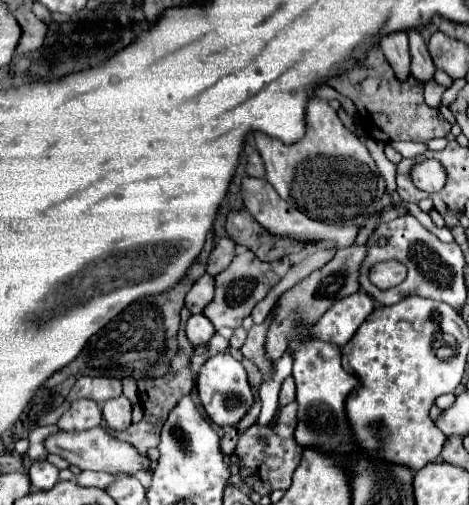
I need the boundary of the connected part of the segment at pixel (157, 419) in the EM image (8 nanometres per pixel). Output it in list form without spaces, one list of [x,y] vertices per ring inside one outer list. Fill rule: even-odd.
[[[182,309],[182,323],[180,323],[180,331],[178,331],[178,355],[176,359],[172,361],[172,371],[164,377],[164,379],[144,379],[138,383],[138,391],[140,391],[140,401],[142,401],[142,411],[144,411],[144,417],[140,423],[132,423],[128,429],[124,431],[108,431],[112,433],[116,439],[120,441],[128,441],[130,445],[134,445],[142,455],[146,455],[146,451],[150,447],[158,447],[158,441],[160,441],[160,429],[164,425],[164,419],[168,417],[168,411],[184,397],[184,395],[190,395],[192,393],[192,387],[194,387],[194,373],[190,369],[190,357],[194,353],[194,345],[188,341],[186,337],[186,321],[190,317],[190,311],[188,309]]]

